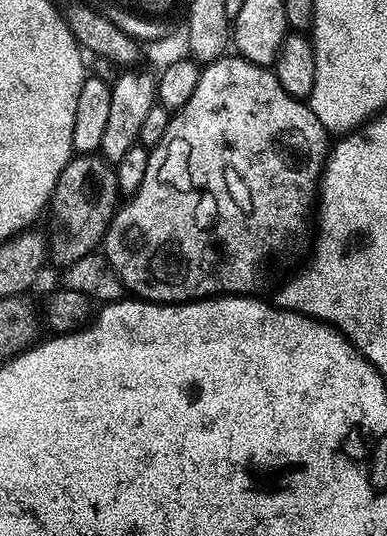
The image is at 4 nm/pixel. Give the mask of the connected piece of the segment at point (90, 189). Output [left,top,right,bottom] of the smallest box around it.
[44,155,120,267]

